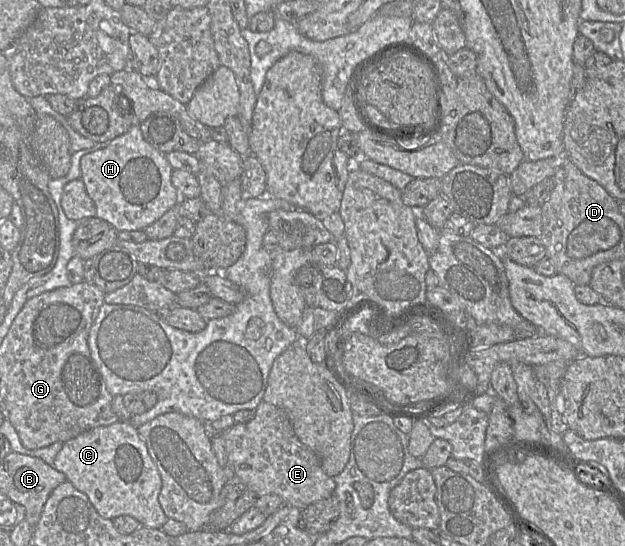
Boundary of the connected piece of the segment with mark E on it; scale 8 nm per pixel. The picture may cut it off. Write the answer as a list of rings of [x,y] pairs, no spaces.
[[[262,401],[252,420],[234,424],[222,437],[234,474],[258,497],[276,494],[283,504],[304,510],[334,494],[333,478],[325,473],[318,456],[296,436],[288,415],[281,408]]]

